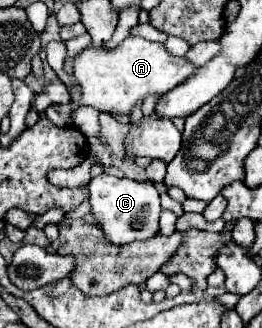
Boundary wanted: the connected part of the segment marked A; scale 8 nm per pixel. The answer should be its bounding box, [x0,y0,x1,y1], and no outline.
[45,35,199,127]

